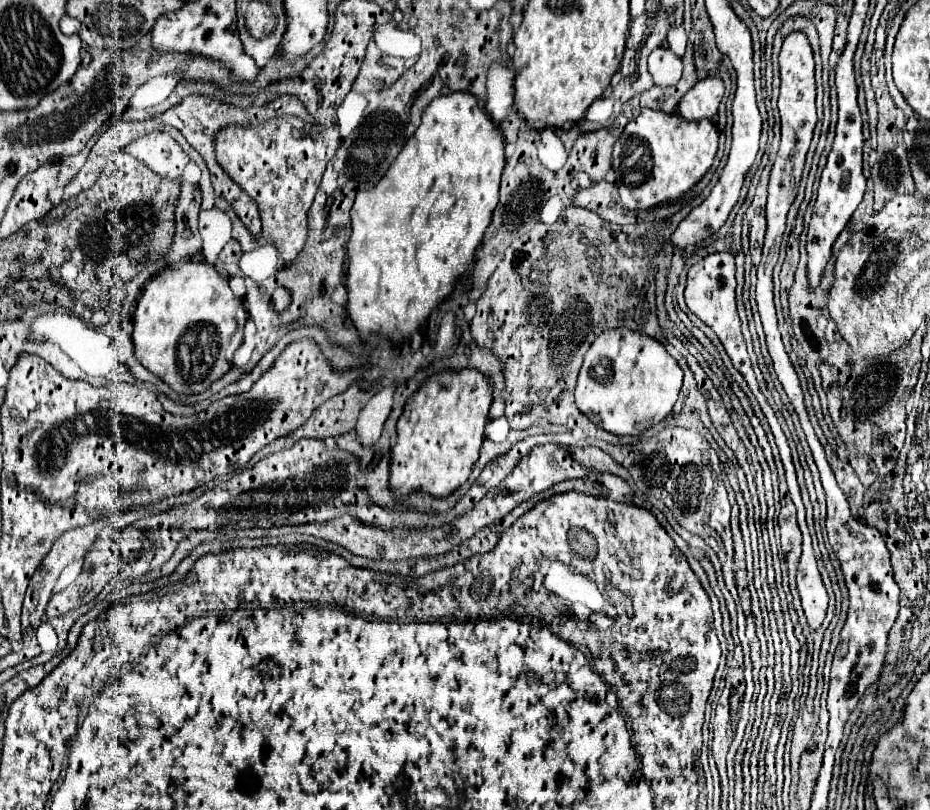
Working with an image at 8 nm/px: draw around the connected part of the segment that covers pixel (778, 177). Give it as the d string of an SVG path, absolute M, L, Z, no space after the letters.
M793 31L787 35L781 53L779 53L779 77L781 77L781 93L779 93L779 113L781 113L781 147L771 167L769 181L769 197L767 197L767 233L763 249L779 249L781 235L785 229L787 211L797 195L805 155L813 137L813 129L817 123L815 113L815 61L813 49L805 33Z

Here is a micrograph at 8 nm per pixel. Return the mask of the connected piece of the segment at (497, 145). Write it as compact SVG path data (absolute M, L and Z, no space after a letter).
M457 91L439 99L433 99L429 103L429 107L425 107L423 111L423 121L419 125L419 129L415 131L415 135L405 143L403 151L397 155L397 159L393 161L393 165L389 167L389 171L385 173L385 177L379 181L379 185L371 191L359 193L355 199L355 205L351 209L351 237L347 243L347 291L349 291L349 301L347 301L347 315L349 319L355 323L355 327L359 329L361 339L367 339L369 333L383 333L387 335L393 343L403 343L407 341L413 331L417 331L429 317L429 313L453 291L453 285L459 277L467 275L467 269L473 263L473 255L477 245L481 243L481 237L485 233L485 229L491 223L491 213L499 201L499 177L505 165L505 137L503 137L503 129L489 117L489 113L483 109L483 105L477 101L475 95L465 93L465 91Z

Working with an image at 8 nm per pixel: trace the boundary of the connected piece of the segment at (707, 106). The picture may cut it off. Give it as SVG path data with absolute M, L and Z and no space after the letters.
M707 77L697 81L679 101L679 115L687 121L713 119L723 99L723 81L719 77Z

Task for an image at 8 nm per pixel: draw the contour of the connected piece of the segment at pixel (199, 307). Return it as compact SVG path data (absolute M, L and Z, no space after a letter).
M183 261L161 269L143 289L137 311L133 315L133 347L139 363L163 379L173 391L183 395L197 395L211 387L233 367L233 355L243 343L243 327L247 311L243 299L239 299L225 277L221 277L213 265L205 261Z

